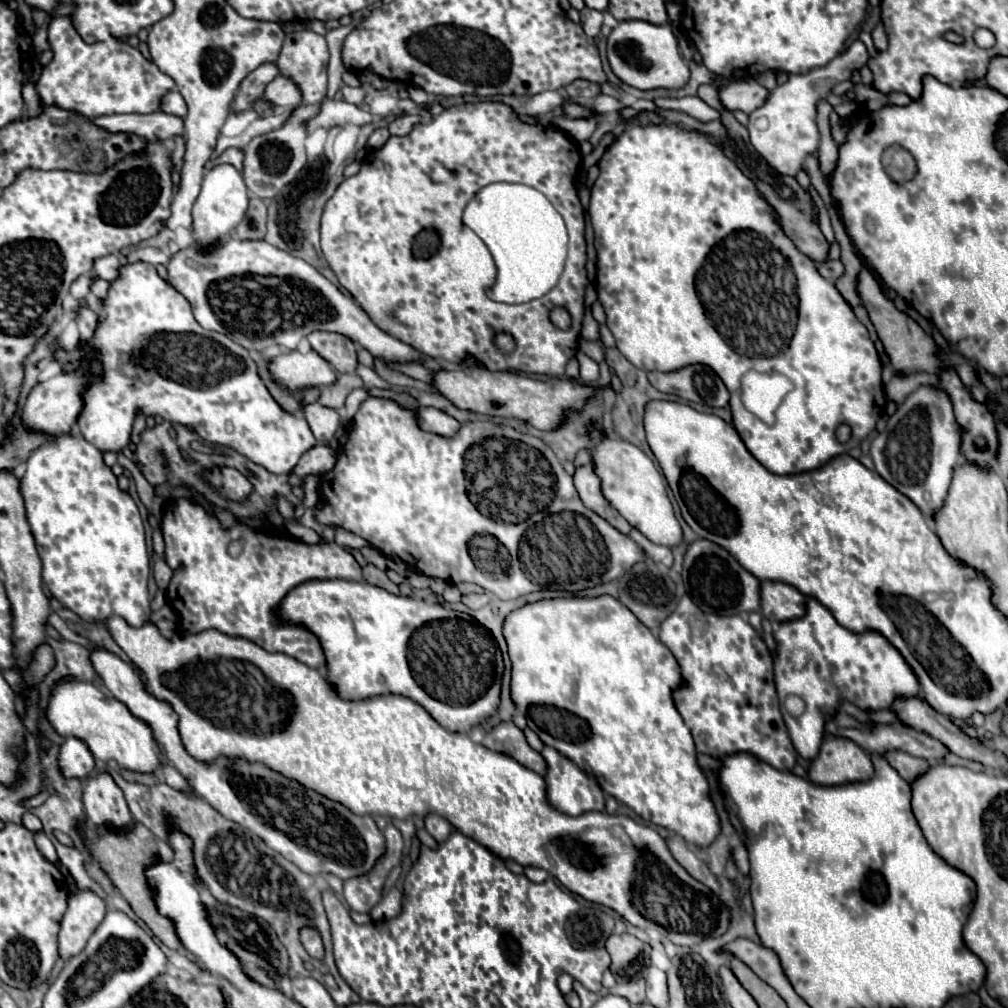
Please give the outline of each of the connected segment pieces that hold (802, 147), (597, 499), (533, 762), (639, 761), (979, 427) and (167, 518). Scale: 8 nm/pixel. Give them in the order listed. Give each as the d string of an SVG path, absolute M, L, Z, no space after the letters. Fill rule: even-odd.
M855 40L841 54L841 66L835 60L833 64L829 64L825 68L811 70L809 74L791 74L785 84L771 90L767 100L763 102L763 106L759 106L757 110L753 110L749 114L747 128L749 128L751 144L755 146L755 150L781 174L795 174L797 170L801 170L805 158L809 154L813 154L817 150L817 146L819 146L817 102L827 100L827 94L833 90L833 86L839 84L841 80L849 78L847 72L863 68L867 64L867 60L869 60L869 52L867 52L865 44L861 40ZM817 80L827 80L827 82L825 82L825 86L815 88L813 84Z
M593 462L575 468L573 484L575 484L577 492L579 492L579 498L583 500L583 504L585 504L587 508L591 508L591 510L597 512L599 516L603 516L603 518L605 518L613 528L617 528L619 532L629 534L629 530L631 530L629 522L627 522L627 520L609 504L609 500L603 496L601 478L597 476L597 472L595 472L595 468L593 468Z
M501 722L499 726L495 726L485 736L483 744L487 748L491 748L491 750L509 754L519 764L523 764L525 768L529 768L529 770L533 770L533 772L537 772L541 776L547 774L545 758L527 744L527 738L525 738L523 730L519 730L513 722Z
M597 596L597 598L551 598L551 600L541 600L541 602L535 602L535 604L527 604L527 606L519 608L519 610L511 612L505 618L503 634L507 638L509 658L513 662L511 698L517 704L517 708L527 716L529 728L535 730L539 734L539 738L547 746L553 746L555 750L565 754L569 760L573 760L585 774L597 778L597 782L603 788L603 792L611 794L619 802L623 802L629 808L633 808L643 820L647 818L649 822L653 822L657 826L663 826L667 830L677 832L689 844L707 848L717 838L717 834L721 832L721 820L719 820L719 814L717 814L717 810L715 810L715 806L713 806L713 802L709 798L707 776L701 770L701 766L697 764L697 750L695 750L695 744L693 744L693 736L691 736L689 728L685 726L685 722L683 722L683 718L677 712L675 702L673 702L673 692L677 688L681 688L685 682L683 682L679 664L677 664L675 656L669 652L669 648L665 644L661 644L661 640L655 638L651 634L651 630L645 624L641 624L629 608L623 608L623 604L619 604L611 596Z
M947 368L945 372L941 372L939 388L943 388L951 396L951 402L955 408L955 418L963 428L963 454L965 454L965 458L975 464L987 464L991 454L995 454L997 442L999 442L997 432L995 432L995 420L993 420L991 412L987 410L985 404L979 404L971 398L971 394L967 392L967 388L963 386L963 382L959 380L959 376L953 368Z
M179 498L163 510L161 532L165 562L173 568L167 600L179 618L177 632L181 636L215 628L229 636L247 638L269 652L289 654L315 670L325 668L325 652L317 636L305 626L285 622L277 608L289 590L309 580L363 580L361 566L351 552L335 542L307 544L287 532L263 534L241 522L223 528L215 514L189 498ZM241 536L245 538L245 548L233 558L227 552L227 546L233 538ZM179 564L185 568L179 570Z

